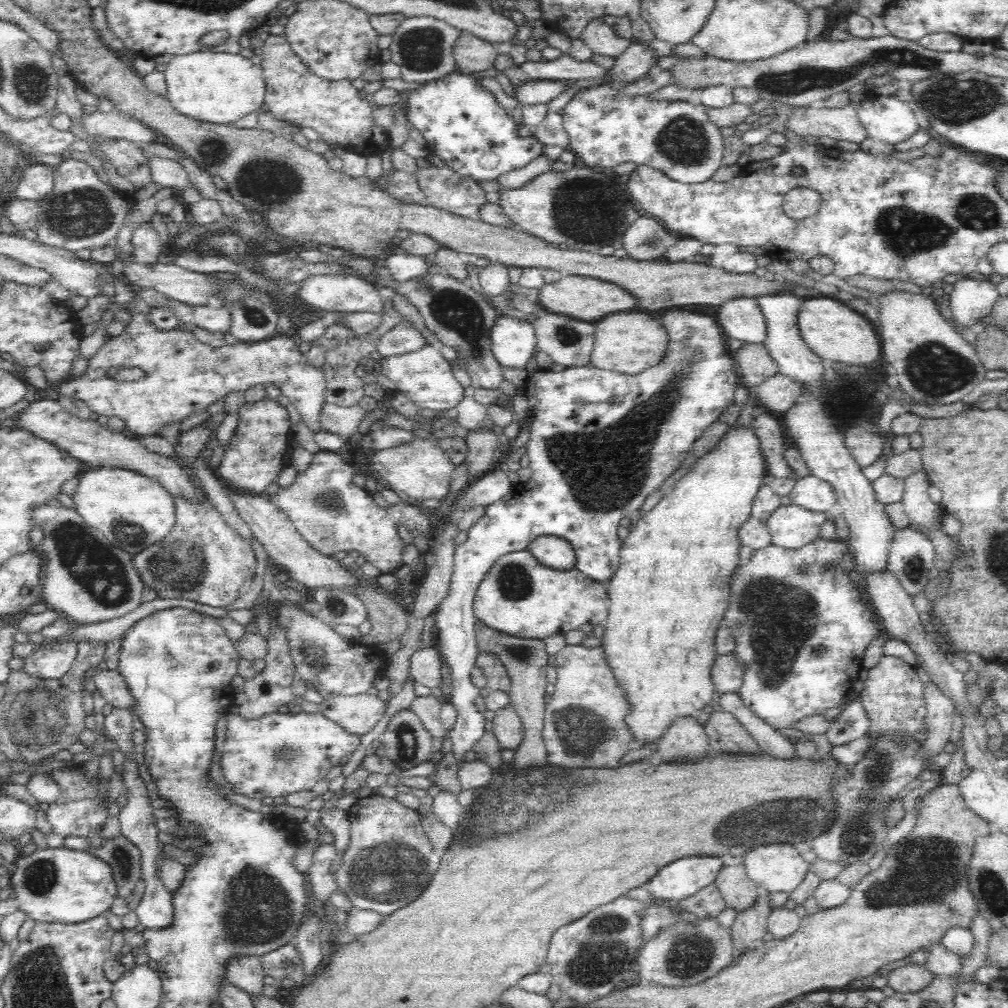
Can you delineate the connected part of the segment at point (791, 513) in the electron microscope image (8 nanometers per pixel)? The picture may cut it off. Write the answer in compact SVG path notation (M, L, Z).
M796 504L787 506L780 505L767 520L767 529L771 534L771 541L776 546L788 550L796 550L802 548L811 542L814 542L819 537L819 530L823 522L826 522L828 514L817 513L811 510L806 510Z

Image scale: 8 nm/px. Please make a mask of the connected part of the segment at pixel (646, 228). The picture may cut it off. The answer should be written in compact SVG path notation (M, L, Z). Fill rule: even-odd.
M642 213L626 230L622 241L630 259L658 261L677 242L677 237L673 232L668 232L658 220Z

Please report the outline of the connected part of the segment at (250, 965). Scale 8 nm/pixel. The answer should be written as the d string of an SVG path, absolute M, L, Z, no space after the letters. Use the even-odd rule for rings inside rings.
M236 954L225 964L225 978L230 984L250 994L261 994L262 973L261 963L258 956L253 954Z

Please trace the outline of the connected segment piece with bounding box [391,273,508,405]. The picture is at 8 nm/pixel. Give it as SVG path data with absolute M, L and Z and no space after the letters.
M425 273L419 279L401 284L394 282L391 287L403 294L420 311L426 328L438 339L440 347L456 350L457 365L468 372L471 386L475 389L494 390L498 403L505 405L508 397L499 391L500 385L506 381L504 367L493 355L490 339L490 332L499 316L489 301L468 283L456 281L444 273Z

